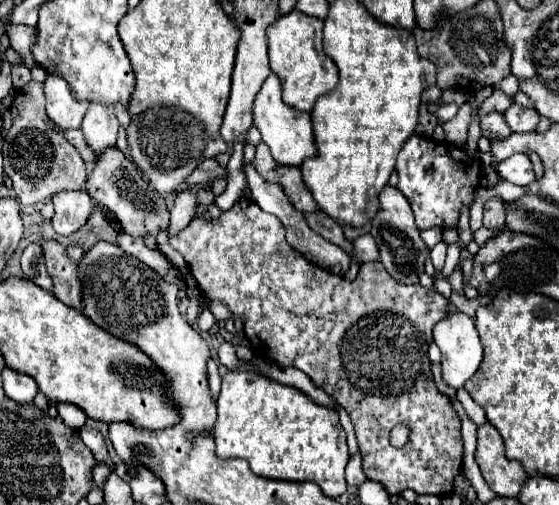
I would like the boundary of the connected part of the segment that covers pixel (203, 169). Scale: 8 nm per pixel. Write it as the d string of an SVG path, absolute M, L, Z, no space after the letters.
M204 160L202 164L198 164L198 168L190 174L188 184L204 184L204 182L212 182L214 178L224 176L226 178L226 170L218 166L216 160Z

